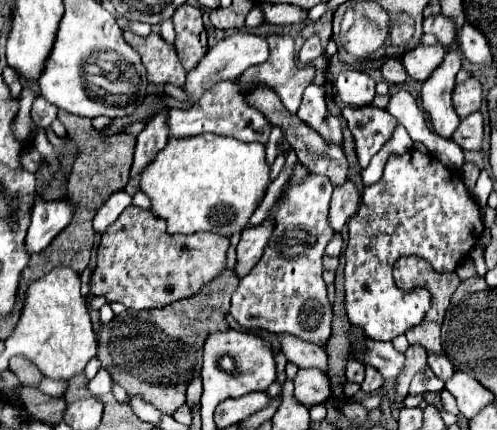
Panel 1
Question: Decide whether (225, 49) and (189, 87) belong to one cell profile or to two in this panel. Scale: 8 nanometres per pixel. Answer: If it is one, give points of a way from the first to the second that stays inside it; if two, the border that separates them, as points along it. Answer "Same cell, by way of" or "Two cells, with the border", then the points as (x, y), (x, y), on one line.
Same cell, by way of (206, 69)

